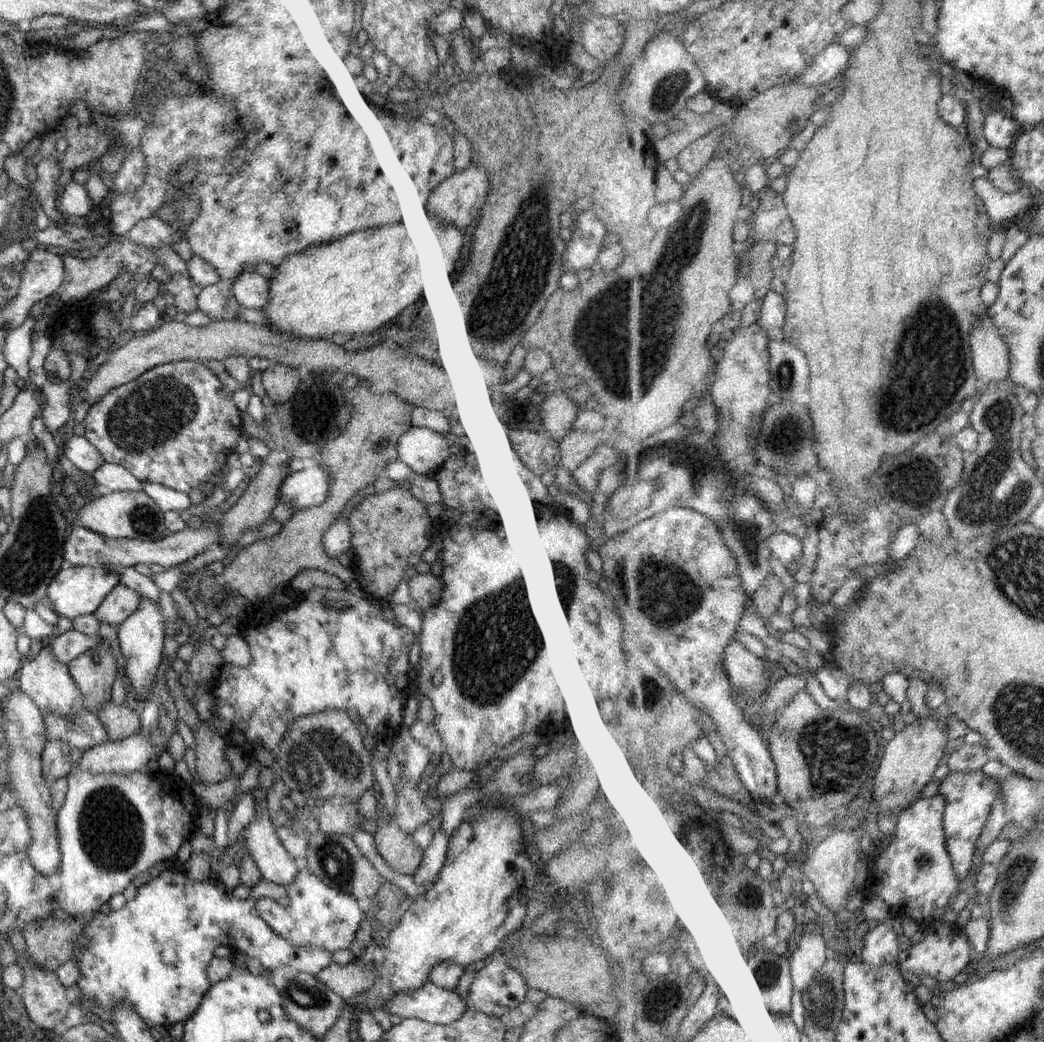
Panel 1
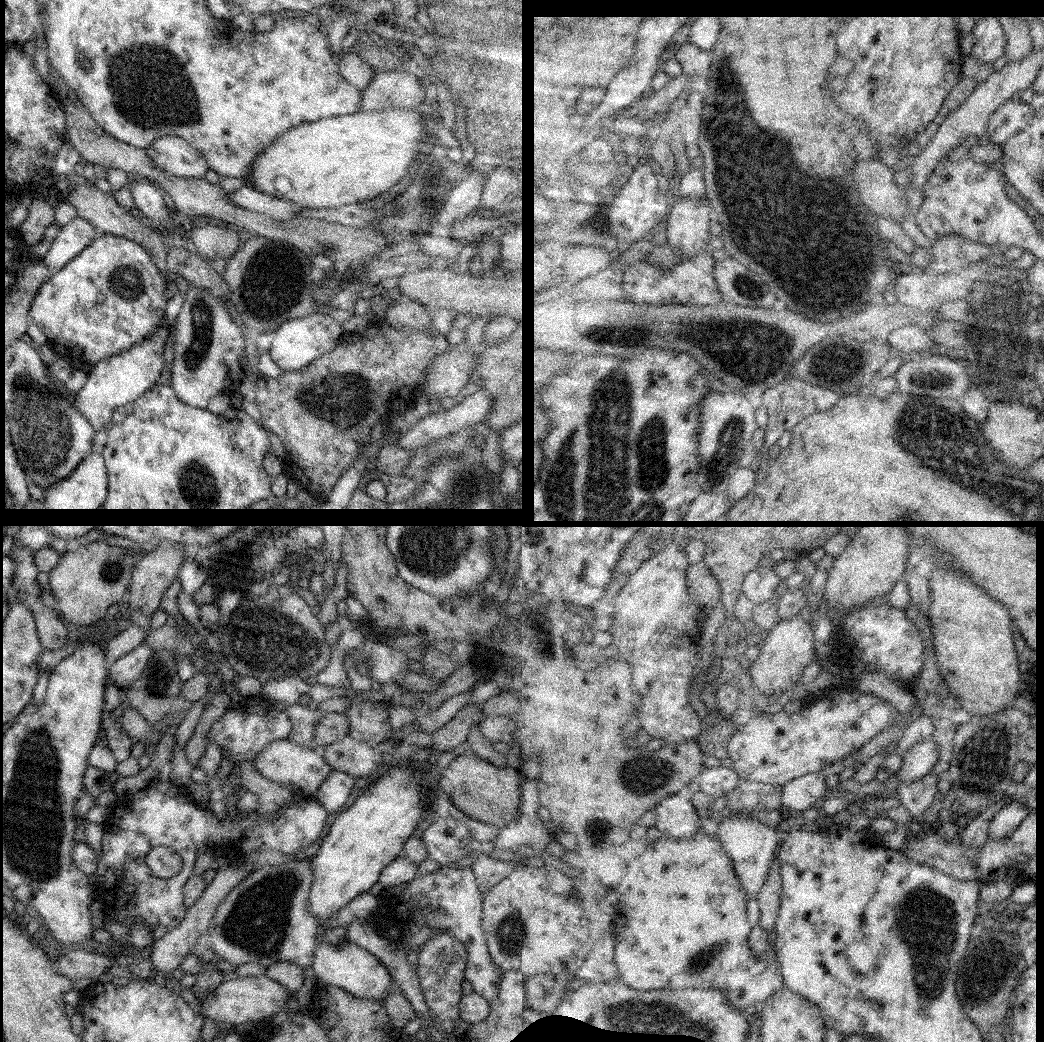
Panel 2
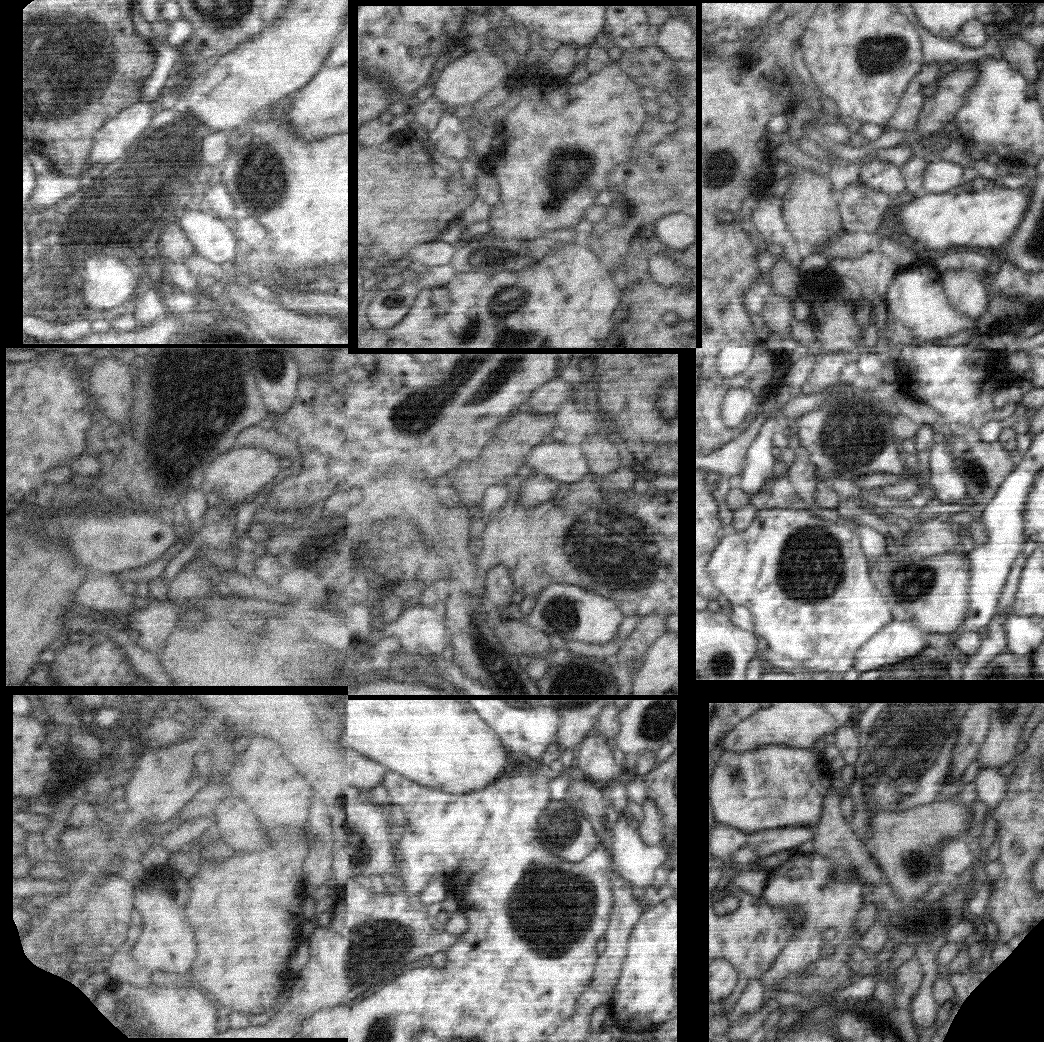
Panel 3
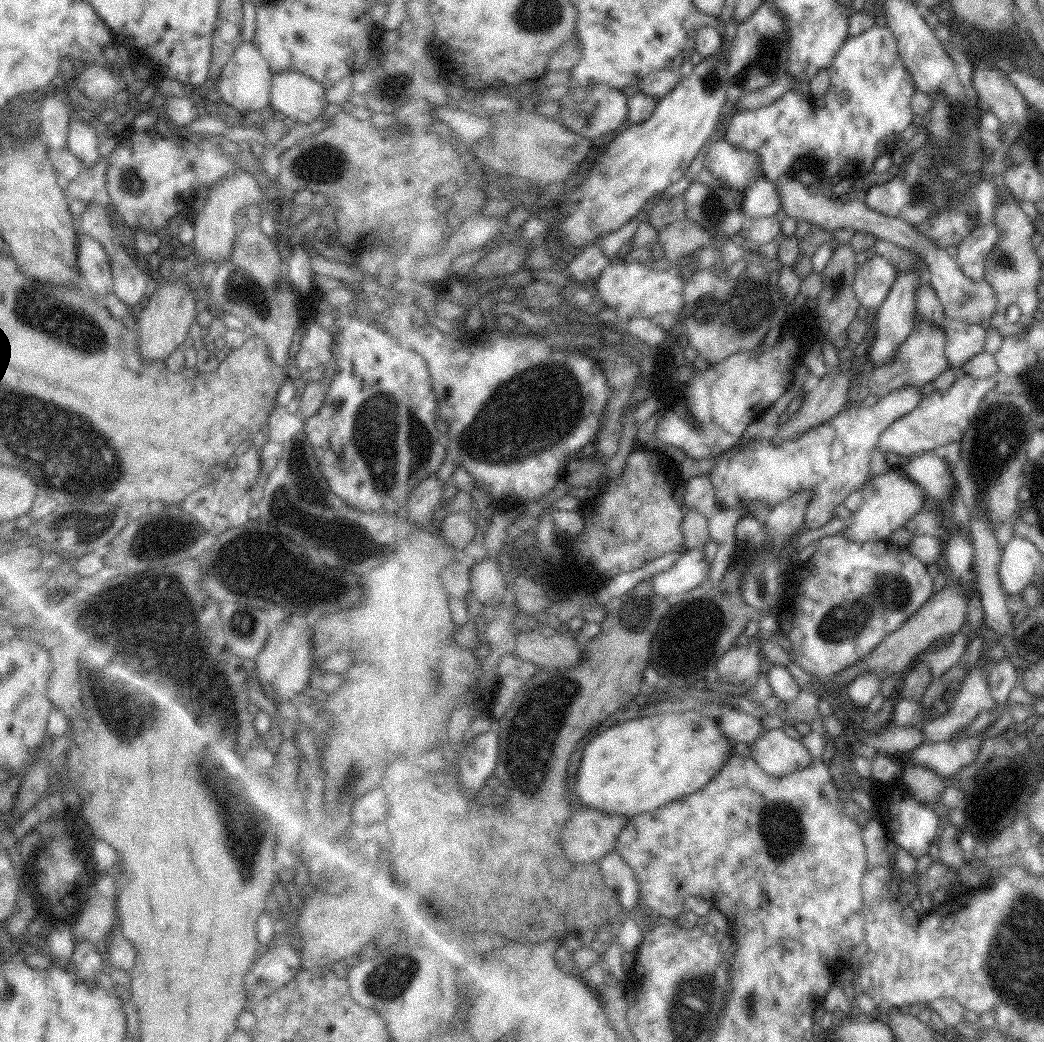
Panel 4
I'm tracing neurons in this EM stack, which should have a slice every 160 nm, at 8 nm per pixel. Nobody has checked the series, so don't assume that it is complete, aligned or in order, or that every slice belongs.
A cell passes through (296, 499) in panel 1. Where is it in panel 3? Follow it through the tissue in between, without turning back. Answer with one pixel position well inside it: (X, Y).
(574, 613)

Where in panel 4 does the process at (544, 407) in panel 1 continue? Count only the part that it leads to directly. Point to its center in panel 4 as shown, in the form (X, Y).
(488, 585)

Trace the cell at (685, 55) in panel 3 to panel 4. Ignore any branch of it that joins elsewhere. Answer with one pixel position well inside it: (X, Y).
(299, 98)

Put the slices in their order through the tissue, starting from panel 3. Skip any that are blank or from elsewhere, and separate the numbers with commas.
3, 2, 4, 1

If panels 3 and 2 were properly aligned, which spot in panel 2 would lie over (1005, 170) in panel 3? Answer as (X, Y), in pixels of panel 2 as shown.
(339, 936)

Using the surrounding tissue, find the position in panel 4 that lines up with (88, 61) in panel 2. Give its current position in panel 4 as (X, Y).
(843, 859)

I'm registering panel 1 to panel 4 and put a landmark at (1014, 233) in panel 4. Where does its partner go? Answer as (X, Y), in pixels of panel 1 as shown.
(10, 780)

